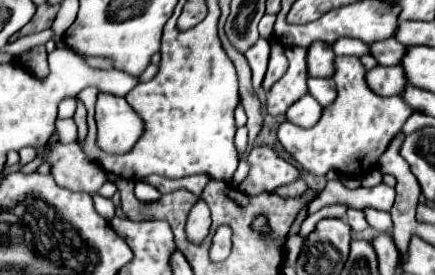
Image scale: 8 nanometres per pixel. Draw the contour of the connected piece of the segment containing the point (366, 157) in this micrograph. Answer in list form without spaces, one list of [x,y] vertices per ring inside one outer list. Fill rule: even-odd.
[[[356,55],[336,57],[334,81],[338,97],[324,109],[322,119],[310,129],[286,121],[278,129],[278,139],[284,149],[314,175],[326,175],[332,167],[344,175],[364,175],[376,169],[378,157],[386,151],[414,109],[410,109],[400,97],[380,97],[370,91],[366,83],[366,69]]]

